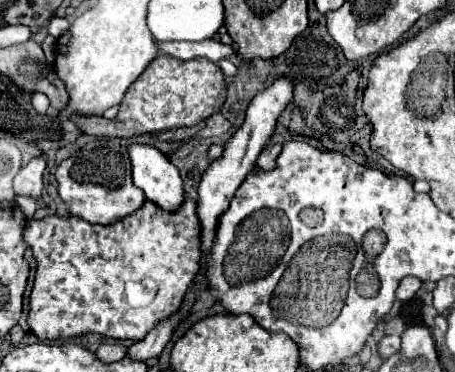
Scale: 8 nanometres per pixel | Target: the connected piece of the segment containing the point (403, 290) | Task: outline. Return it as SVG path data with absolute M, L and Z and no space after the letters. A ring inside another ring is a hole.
M404 277L396 289L396 299L398 301L410 301L414 297L414 293L420 289L422 281L416 277Z

